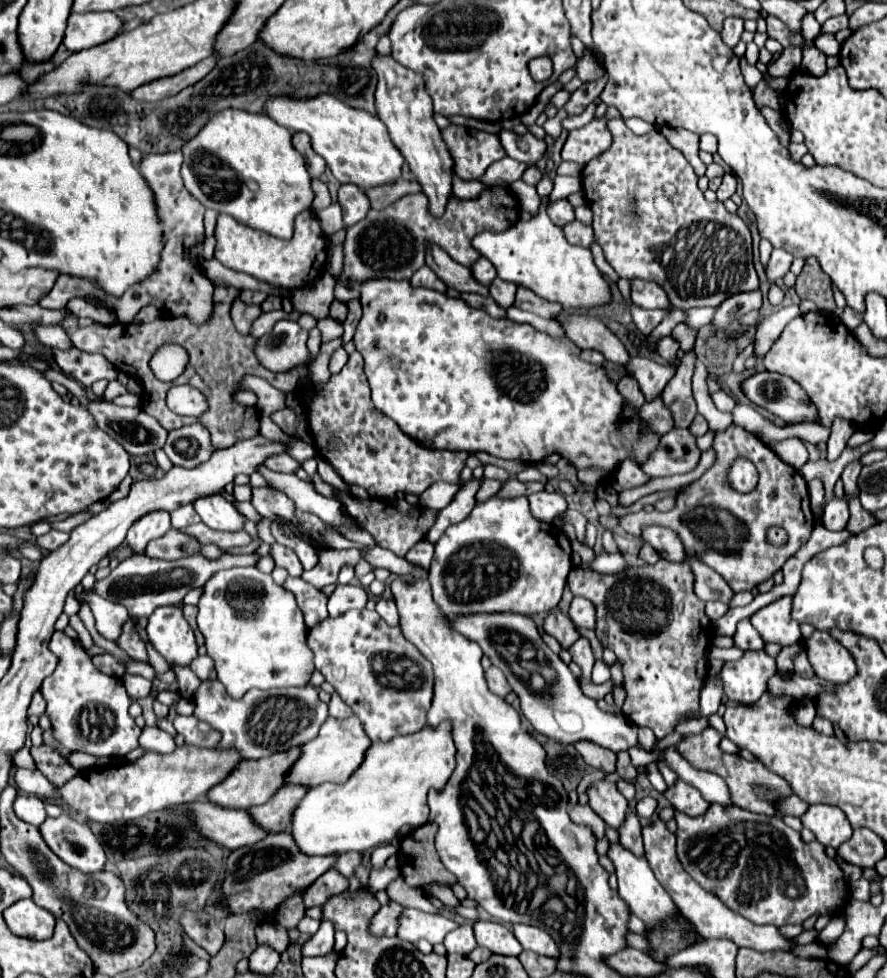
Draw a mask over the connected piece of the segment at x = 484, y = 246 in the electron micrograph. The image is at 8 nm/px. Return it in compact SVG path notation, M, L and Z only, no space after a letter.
M544 208L538 212L538 216L530 218L528 222L516 222L504 232L480 232L472 240L472 246L480 256L492 262L498 278L532 290L544 300L560 302L564 308L598 306L612 300L610 286L596 268L592 252L588 248L570 244L564 238L562 228L548 220Z

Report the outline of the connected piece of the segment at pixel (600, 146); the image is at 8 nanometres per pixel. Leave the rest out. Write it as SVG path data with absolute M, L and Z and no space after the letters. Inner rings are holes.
M608 106L606 118L592 120L588 126L570 132L562 148L562 160L586 166L592 158L606 152L606 148L610 146L610 132L606 128L606 120L619 117L621 117L620 112L613 106Z

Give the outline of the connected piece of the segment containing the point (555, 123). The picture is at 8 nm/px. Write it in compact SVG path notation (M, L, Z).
M558 110L557 115L554 118L548 119L543 125L545 132L553 139L559 136L560 130L562 129L562 120L564 120L566 116L568 116L566 110Z

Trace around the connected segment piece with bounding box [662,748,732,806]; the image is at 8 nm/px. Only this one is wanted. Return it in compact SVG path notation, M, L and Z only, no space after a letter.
M666 748L662 752L662 760L666 760L670 764L670 768L680 776L680 780L684 780L686 784L700 790L702 798L710 800L710 804L732 806L730 790L728 790L726 782L718 774L692 768L690 764L686 764L686 760L682 760L682 756L678 756L676 748Z

